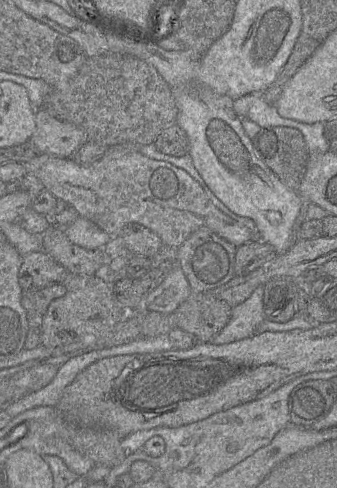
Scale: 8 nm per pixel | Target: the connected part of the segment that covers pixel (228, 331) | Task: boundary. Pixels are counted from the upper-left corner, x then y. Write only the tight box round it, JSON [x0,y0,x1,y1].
[210,285,265,345]

